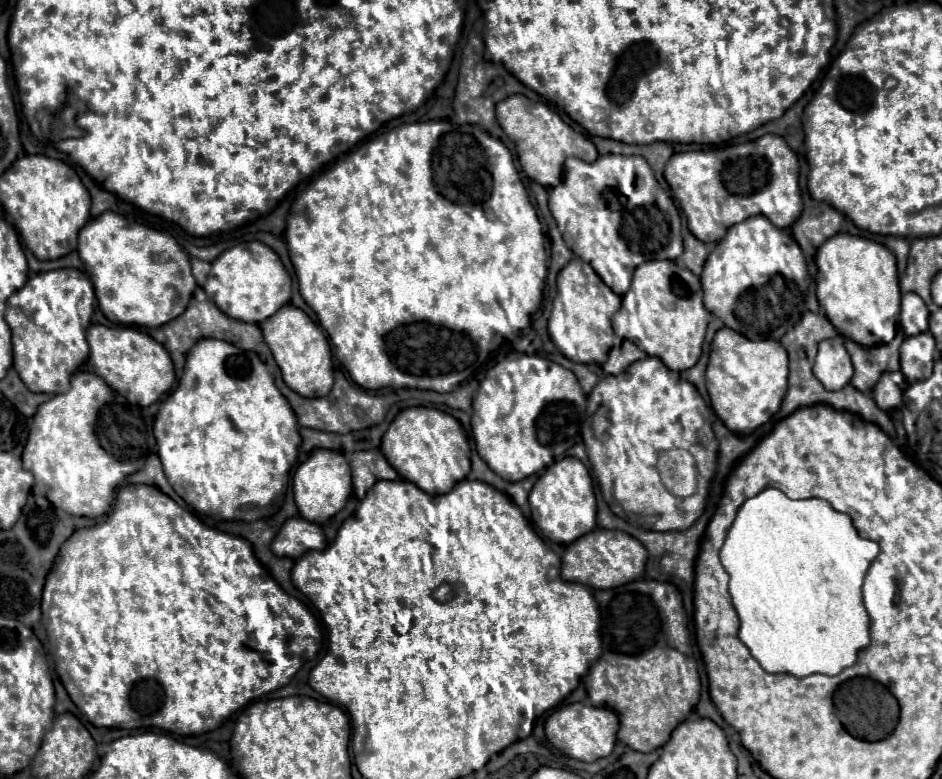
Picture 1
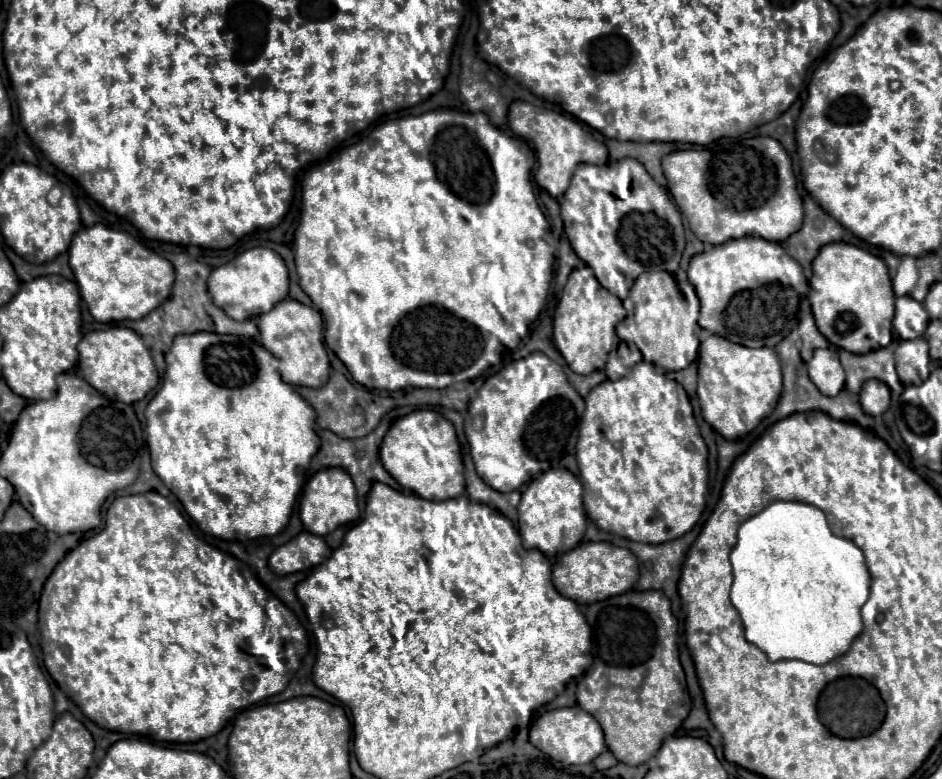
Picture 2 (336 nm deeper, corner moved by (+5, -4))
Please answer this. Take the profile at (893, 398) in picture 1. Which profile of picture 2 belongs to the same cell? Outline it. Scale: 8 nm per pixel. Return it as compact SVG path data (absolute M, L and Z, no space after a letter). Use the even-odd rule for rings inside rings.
M868 380L860 390L862 410L870 416L880 416L890 404L890 388L880 380Z

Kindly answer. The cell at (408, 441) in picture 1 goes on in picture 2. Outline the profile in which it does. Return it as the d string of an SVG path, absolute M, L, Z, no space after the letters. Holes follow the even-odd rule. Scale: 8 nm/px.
M414 410L392 424L388 436L382 440L380 448L380 462L388 470L388 474L404 488L414 490L420 498L426 500L448 500L456 498L464 492L464 466L460 456L460 444L450 420L446 420L440 412L434 410Z

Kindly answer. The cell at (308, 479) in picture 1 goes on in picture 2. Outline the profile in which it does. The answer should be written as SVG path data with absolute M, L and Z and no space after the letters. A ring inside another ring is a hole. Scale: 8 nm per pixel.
M324 468L318 470L308 484L304 486L302 500L300 500L300 518L308 532L316 536L326 536L328 532L336 530L340 524L354 522L360 516L358 502L356 502L356 490L350 474L342 468Z

